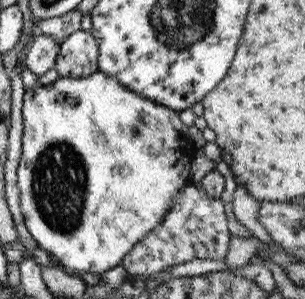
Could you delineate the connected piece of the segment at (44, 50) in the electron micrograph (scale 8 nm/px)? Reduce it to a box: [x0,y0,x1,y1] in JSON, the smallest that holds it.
[25,33,59,77]

